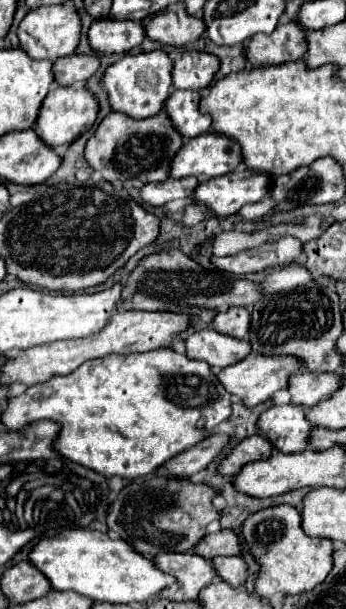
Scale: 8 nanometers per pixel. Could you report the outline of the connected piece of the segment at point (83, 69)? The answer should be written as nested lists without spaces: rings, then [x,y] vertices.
[[[69,55],[61,57],[53,63],[55,85],[59,87],[75,87],[85,83],[99,69],[97,55]]]

